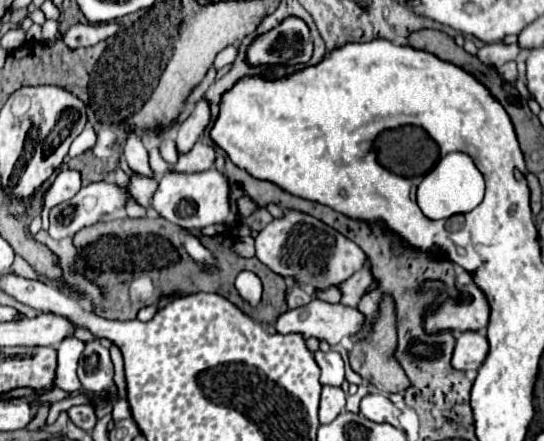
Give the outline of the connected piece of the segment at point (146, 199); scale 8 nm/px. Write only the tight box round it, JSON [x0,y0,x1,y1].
[129,177,157,207]

